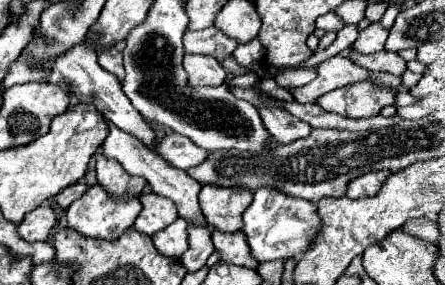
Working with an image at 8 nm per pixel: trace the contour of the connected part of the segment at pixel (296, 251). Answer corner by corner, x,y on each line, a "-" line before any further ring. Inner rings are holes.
268,186
258,188
254,192
254,202
244,212
244,232
252,248
252,256
258,262
286,260
300,256
310,246
310,240
316,234
318,226
320,218
316,214
316,204
302,198
292,198

